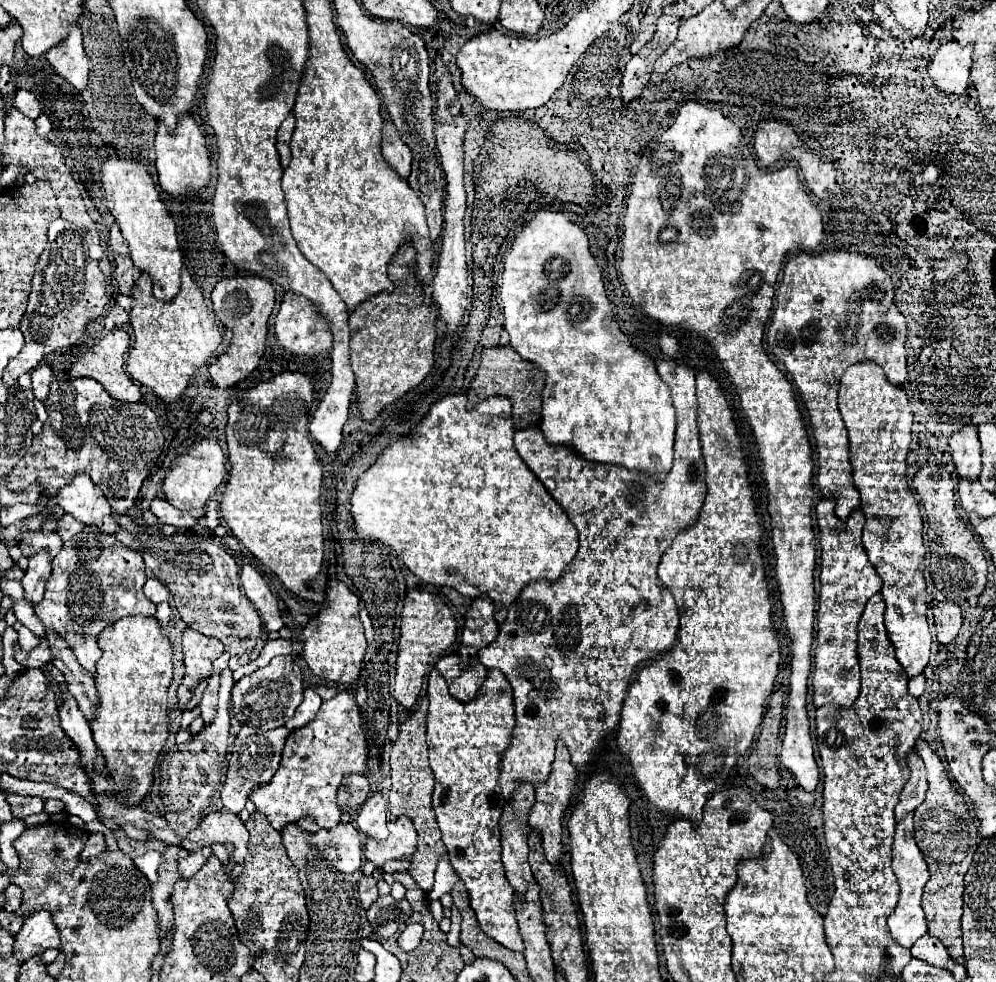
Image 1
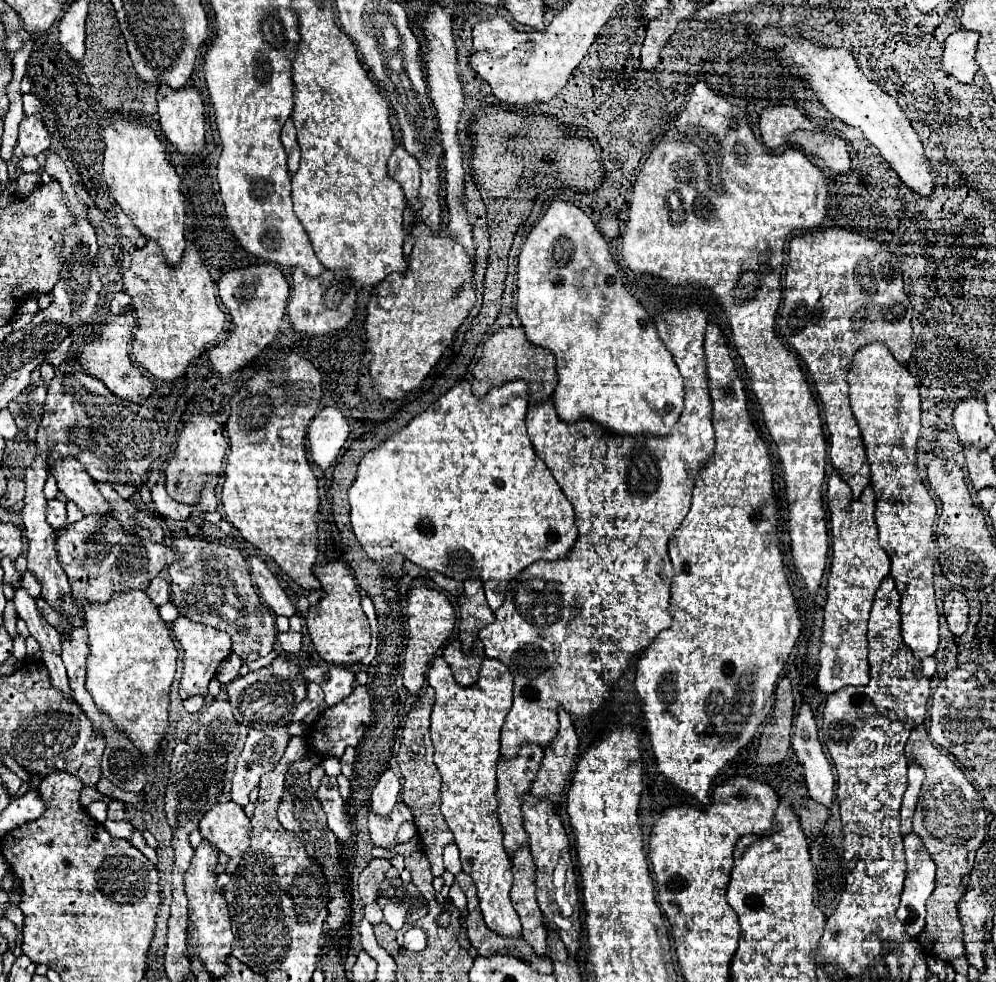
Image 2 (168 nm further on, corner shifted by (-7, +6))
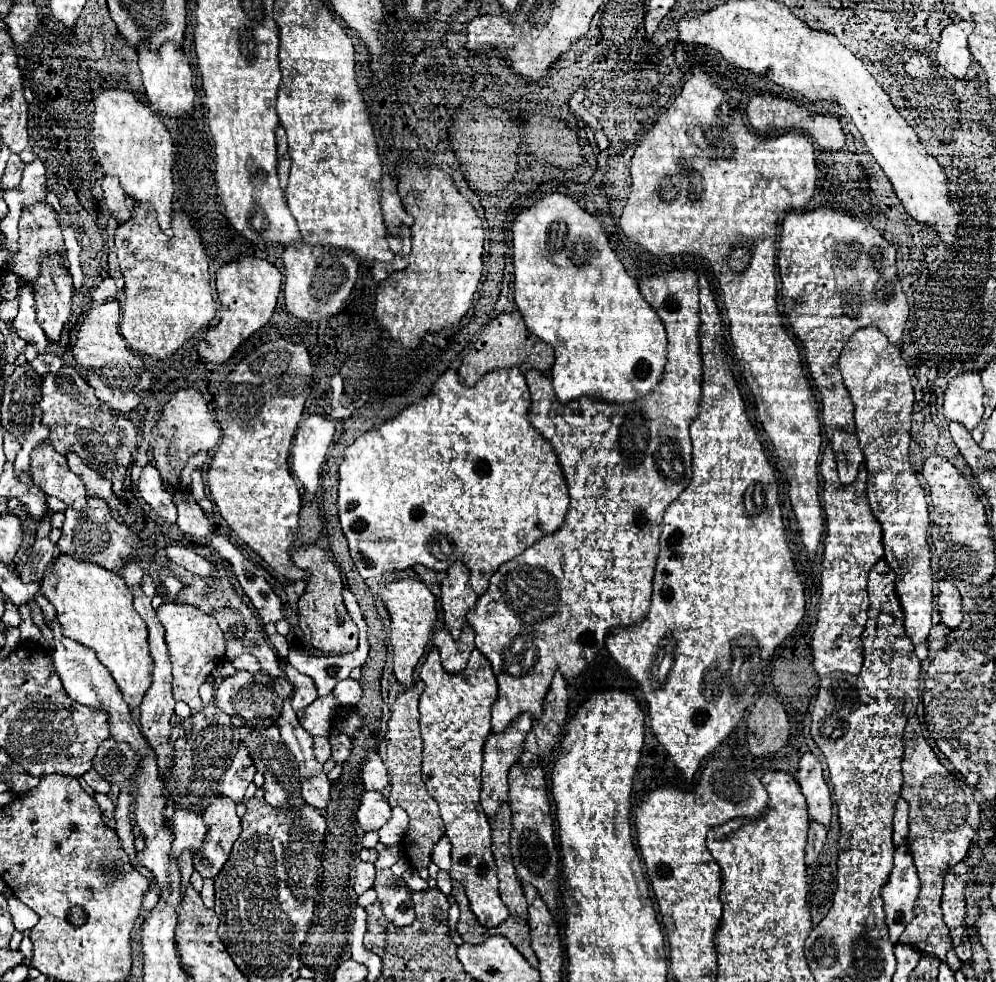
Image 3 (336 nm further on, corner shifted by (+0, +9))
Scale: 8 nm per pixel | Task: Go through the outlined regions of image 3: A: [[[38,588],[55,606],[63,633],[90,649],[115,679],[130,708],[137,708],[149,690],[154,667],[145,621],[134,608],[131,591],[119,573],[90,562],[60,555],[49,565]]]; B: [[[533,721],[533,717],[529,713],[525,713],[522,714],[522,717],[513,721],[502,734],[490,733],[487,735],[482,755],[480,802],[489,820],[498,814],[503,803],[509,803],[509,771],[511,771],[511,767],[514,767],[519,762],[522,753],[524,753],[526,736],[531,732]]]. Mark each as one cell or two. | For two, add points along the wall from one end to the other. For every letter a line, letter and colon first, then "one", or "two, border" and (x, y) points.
A: one
B: one

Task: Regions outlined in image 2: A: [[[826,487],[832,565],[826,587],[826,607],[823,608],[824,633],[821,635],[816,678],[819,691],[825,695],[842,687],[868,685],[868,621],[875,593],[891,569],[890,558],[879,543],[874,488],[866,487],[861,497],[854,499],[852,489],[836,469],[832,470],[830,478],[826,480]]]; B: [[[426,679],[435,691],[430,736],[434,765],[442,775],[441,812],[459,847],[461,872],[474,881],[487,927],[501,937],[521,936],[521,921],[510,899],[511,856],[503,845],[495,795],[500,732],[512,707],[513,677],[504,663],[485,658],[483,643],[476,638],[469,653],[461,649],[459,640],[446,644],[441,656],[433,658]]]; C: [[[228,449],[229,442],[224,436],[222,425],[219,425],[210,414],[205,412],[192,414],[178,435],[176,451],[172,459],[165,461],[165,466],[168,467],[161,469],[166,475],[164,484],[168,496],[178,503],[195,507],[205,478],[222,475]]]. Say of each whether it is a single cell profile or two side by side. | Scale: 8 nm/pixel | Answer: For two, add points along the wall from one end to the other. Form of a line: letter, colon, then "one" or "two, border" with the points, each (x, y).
A: one
B: two, border (441, 656), (449, 667), (453, 678), (462, 686), (468, 686), (474, 682), (484, 657)
C: one

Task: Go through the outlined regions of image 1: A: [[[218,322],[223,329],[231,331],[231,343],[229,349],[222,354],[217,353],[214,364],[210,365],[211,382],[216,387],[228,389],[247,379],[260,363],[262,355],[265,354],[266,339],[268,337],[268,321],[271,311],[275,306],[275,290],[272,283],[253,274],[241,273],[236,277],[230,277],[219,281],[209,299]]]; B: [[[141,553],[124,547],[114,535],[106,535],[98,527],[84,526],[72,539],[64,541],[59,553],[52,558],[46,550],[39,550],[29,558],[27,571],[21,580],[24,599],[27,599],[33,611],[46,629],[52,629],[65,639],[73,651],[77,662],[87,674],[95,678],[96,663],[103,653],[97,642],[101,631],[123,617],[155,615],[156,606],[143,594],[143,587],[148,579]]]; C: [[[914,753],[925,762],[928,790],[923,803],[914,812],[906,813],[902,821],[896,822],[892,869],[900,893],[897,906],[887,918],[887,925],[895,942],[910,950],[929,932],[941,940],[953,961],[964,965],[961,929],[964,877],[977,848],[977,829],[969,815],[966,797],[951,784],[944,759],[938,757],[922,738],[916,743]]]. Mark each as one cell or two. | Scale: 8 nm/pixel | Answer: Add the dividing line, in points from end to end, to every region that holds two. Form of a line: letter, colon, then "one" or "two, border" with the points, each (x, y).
A: one
B: two, border (52, 558), (51, 571), (44, 586), (43, 595), (37, 602), (32, 604)
C: two, border (914, 812), (914, 838), (928, 870), (928, 878), (920, 896), (920, 906), (928, 931)

